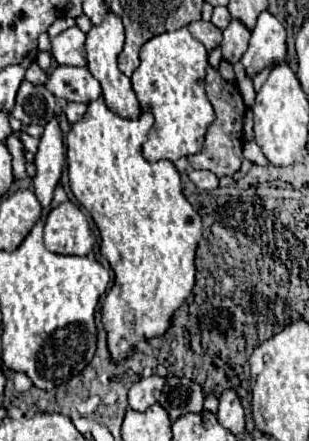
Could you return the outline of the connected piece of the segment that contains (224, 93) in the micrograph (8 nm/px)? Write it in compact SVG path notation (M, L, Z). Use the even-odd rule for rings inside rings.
M208 68L206 94L208 94L208 100L214 104L216 120L208 128L204 150L200 154L190 156L188 162L190 162L190 166L194 170L210 170L210 172L214 172L216 176L222 178L226 174L236 174L240 170L240 164L242 164L242 138L244 138L242 124L244 124L244 112L246 112L246 108L240 106L244 102L242 102L242 96L240 96L238 88L232 82L222 80L222 76L214 68Z

